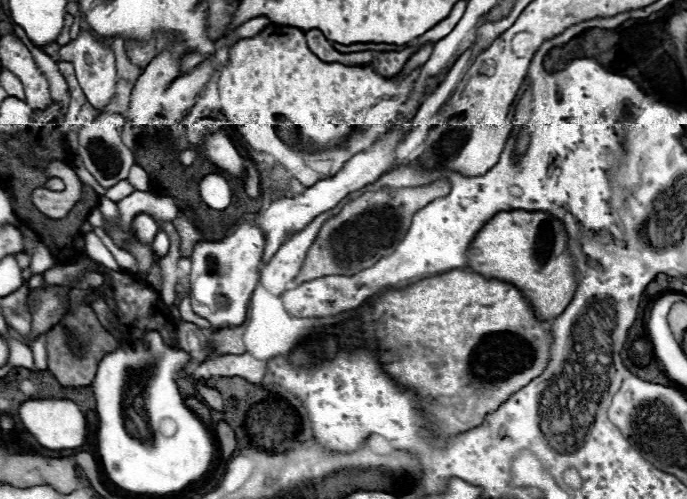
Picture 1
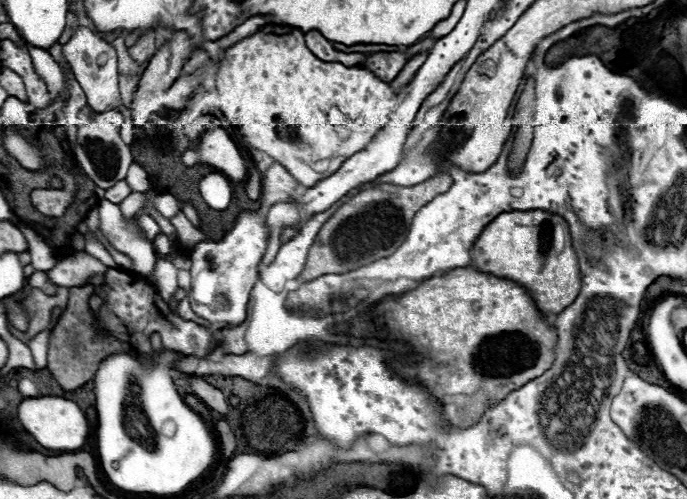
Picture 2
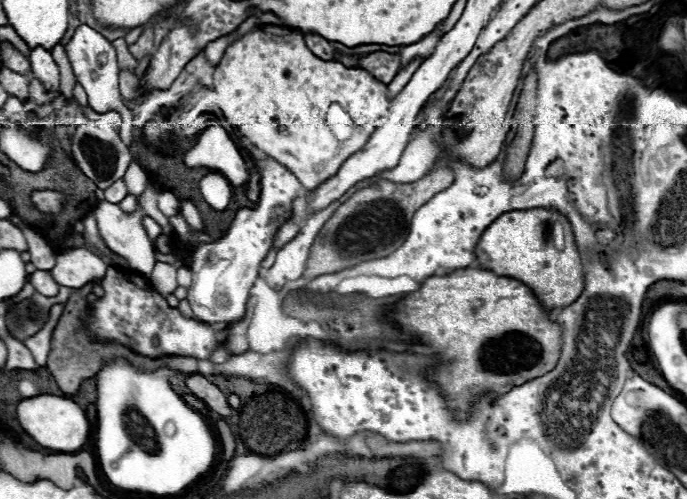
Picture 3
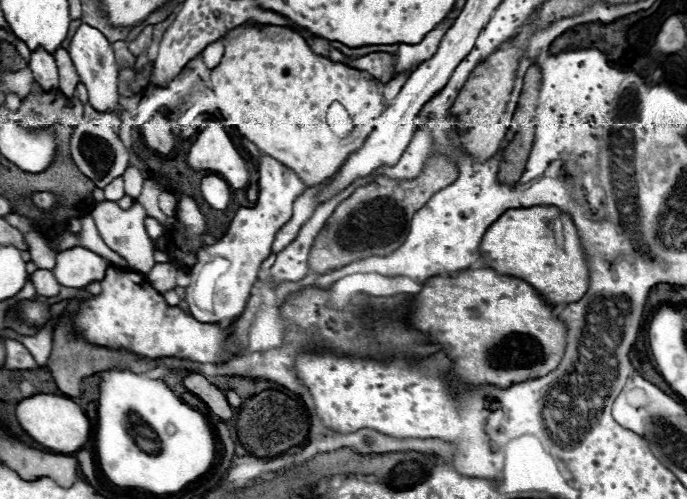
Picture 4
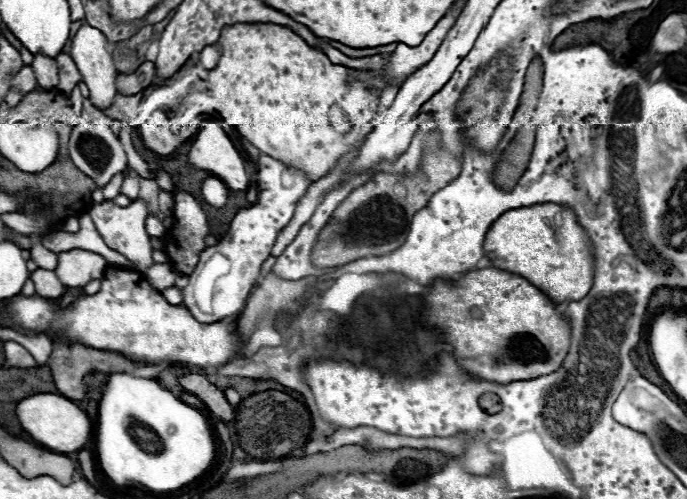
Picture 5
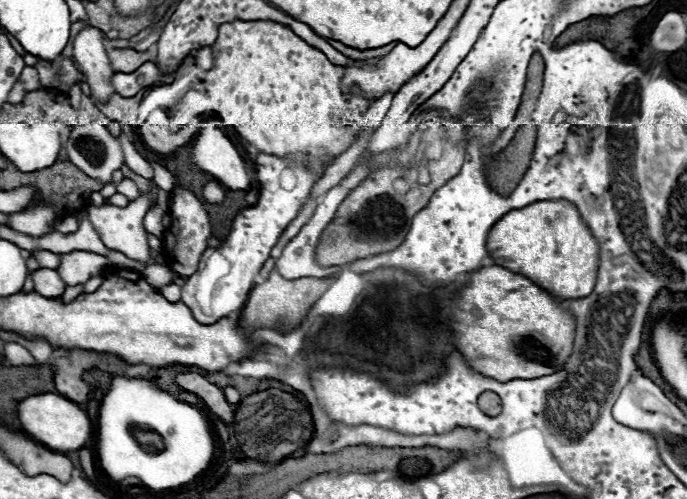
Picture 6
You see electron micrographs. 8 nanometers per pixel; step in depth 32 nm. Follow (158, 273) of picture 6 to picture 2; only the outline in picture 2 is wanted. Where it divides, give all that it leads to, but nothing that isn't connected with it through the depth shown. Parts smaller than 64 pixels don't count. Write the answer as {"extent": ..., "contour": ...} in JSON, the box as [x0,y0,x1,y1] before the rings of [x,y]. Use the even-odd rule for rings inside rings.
{"extent":[152,260,178,302],"contour":[[[158,260],[152,276],[154,276],[154,286],[156,286],[156,290],[158,290],[160,296],[168,302],[168,300],[174,296],[174,292],[178,290],[178,282],[176,282],[178,270],[174,268],[172,262],[168,262],[168,260]]]}

